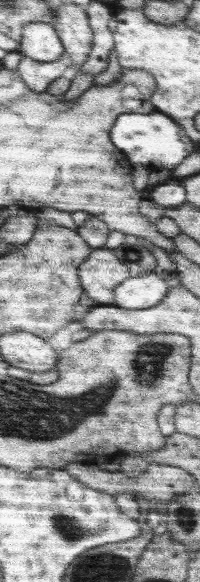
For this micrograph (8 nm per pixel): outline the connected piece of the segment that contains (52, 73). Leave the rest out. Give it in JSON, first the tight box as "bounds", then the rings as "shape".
{"bounds":[17,54,73,93],"shape":[[[66,54],[52,63],[38,63],[30,57],[23,56],[17,70],[32,91],[42,93],[50,83],[64,75],[69,65],[73,64]]]}

